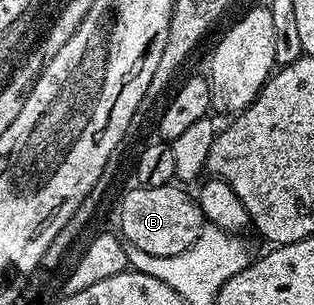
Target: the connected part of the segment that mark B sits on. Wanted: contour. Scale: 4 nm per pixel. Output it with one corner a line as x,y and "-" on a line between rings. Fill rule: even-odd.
176,182
149,188
132,186
120,200
119,235
131,247
146,250
151,256
169,256
190,250
198,234
202,234
206,221
197,197
193,193
191,196
184,188
187,187

